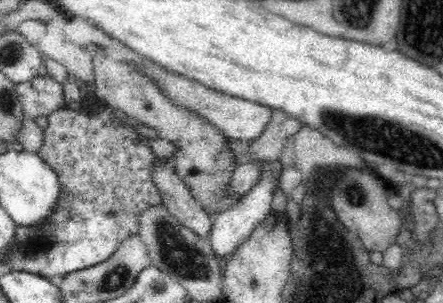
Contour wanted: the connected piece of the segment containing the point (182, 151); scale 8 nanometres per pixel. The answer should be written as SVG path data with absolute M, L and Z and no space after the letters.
M81 17L70 19L65 26L64 36L67 42L78 48L91 48L87 55L92 59L95 68L97 99L105 101L106 105L114 106L114 109L120 109L128 117L145 122L146 127L154 127L160 143L166 150L171 143L176 146L173 153L174 171L183 179L192 197L206 213L213 217L240 199L240 194L228 194L230 177L240 162L236 161L232 150L227 147L227 138L204 117L178 107L178 104L166 97L154 81L149 81L137 73L137 69L134 70L130 64L134 65L134 61L138 61L138 57L141 57L139 53L134 53L128 47L118 49L118 45L114 45L117 39L109 38L96 29L92 21L86 21Z

